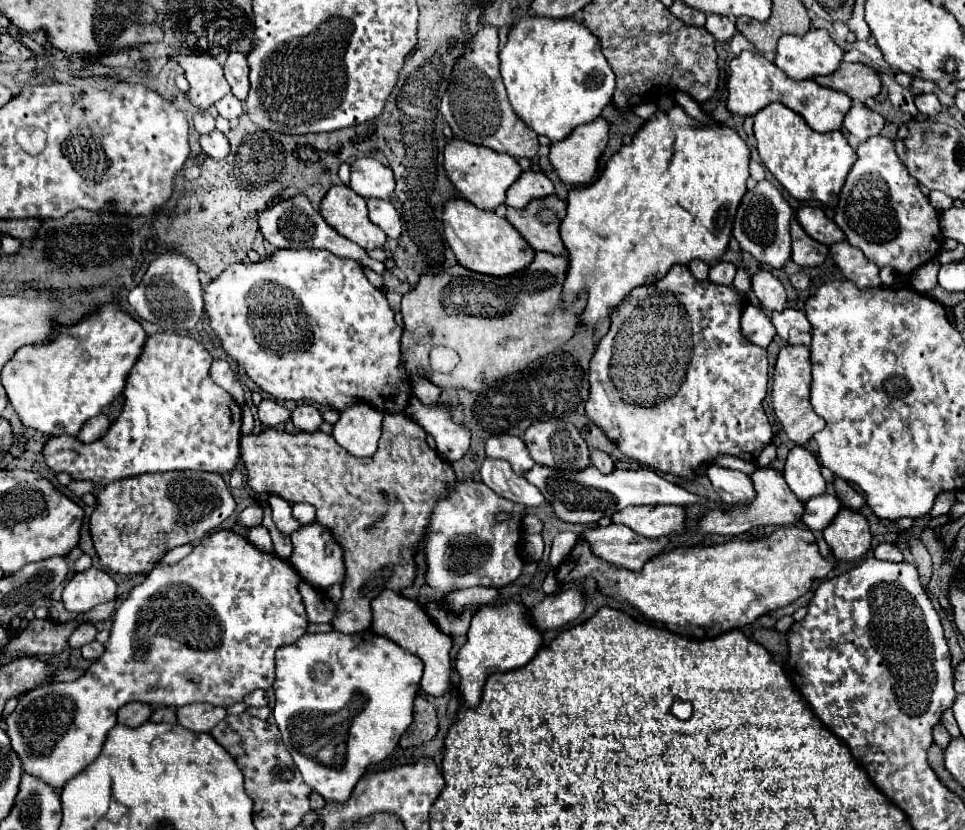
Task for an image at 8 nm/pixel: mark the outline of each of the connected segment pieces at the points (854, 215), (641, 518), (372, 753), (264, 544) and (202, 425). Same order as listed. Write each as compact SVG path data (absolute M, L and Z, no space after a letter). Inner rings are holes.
M885 136L867 138L857 146L857 156L839 194L833 220L845 232L847 242L863 250L873 264L891 266L897 274L909 276L915 268L933 260L945 242L939 214L897 158L893 140Z
M633 506L613 514L611 520L651 540L669 538L685 530L685 510L681 506Z
M337 630L325 634L305 634L295 644L283 646L277 652L273 718L283 734L289 754L303 774L303 780L327 802L347 802L365 770L371 764L383 762L399 744L401 734L411 726L413 700L421 690L421 676L421 658L401 650L401 646L371 630L359 634L341 634ZM315 670L325 670L327 680L315 680ZM357 698L363 700L363 708L359 710L355 702Z
M255 526L255 528L249 528L247 532L247 542L253 544L255 548L263 550L263 552L273 552L273 542L271 542L271 536L269 536L269 530L265 526Z
M167 332L149 336L141 358L127 376L123 410L111 422L107 434L91 444L83 444L75 436L49 438L43 448L47 466L99 486L145 472L231 472L239 454L241 408L229 392L211 380L211 362L205 346L189 336Z

